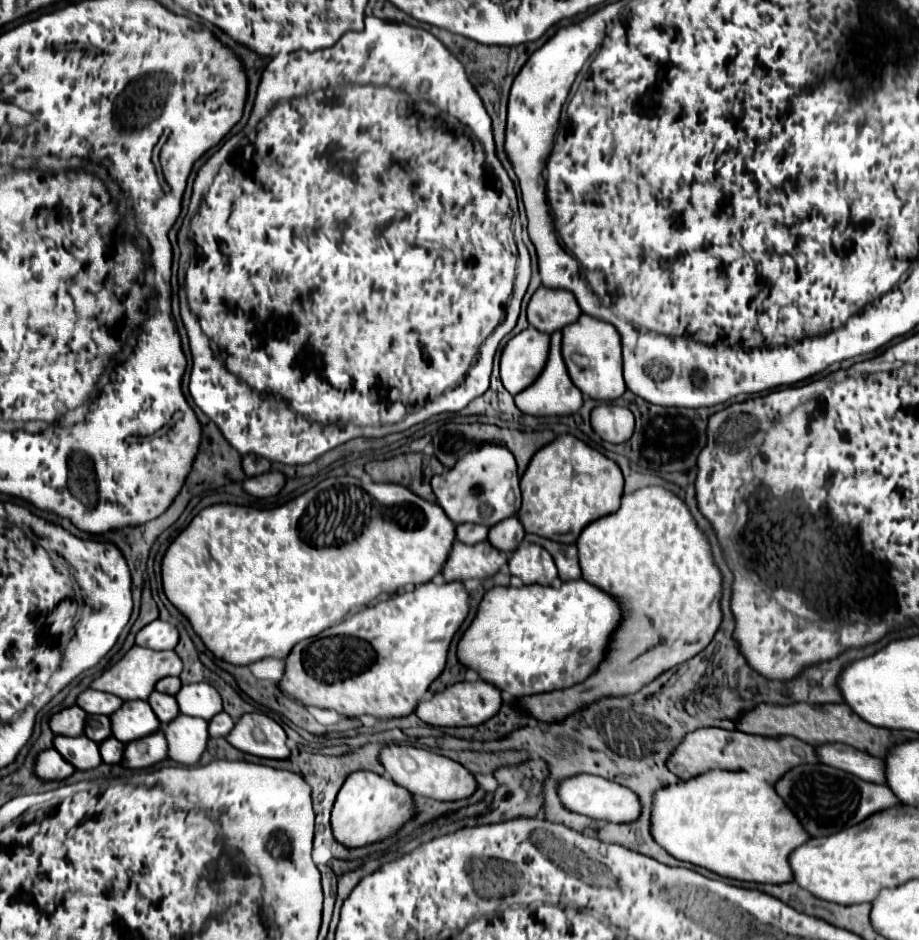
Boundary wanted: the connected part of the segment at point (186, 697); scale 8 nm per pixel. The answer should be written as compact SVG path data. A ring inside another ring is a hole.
M206 682L186 684L176 694L176 702L180 706L180 712L186 716L196 716L210 720L218 712L222 712L222 698L216 692L214 686L208 686Z

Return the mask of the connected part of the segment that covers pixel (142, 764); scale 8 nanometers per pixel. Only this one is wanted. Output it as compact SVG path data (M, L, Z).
M158 730L156 734L150 734L146 738L126 744L124 758L120 764L124 768L150 768L160 760L164 760L166 752L168 752L168 746L166 746L164 732Z

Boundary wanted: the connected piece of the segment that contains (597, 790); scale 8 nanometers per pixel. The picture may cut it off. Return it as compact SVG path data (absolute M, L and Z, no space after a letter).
M590 774L572 776L560 784L558 792L568 810L584 814L584 816L588 816L592 820L600 820L600 822L616 822L616 824L636 822L636 818L640 818L640 812L642 812L642 804L632 790L626 790L626 786L620 786L620 784L600 778L600 776L590 776Z

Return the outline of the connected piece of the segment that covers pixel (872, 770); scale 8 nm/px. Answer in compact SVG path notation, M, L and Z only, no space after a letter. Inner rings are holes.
M824 744L818 746L816 752L820 754L820 760L828 766L836 766L838 770L856 774L866 782L886 784L886 764L882 758L874 758L844 744Z

